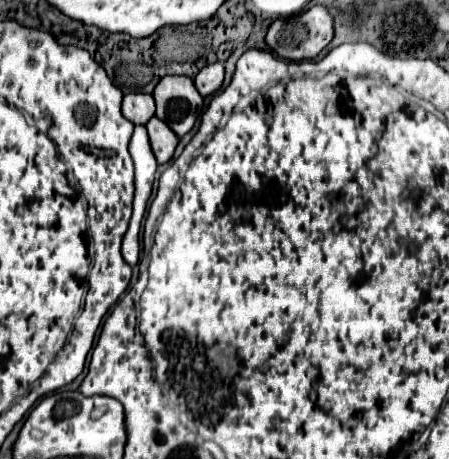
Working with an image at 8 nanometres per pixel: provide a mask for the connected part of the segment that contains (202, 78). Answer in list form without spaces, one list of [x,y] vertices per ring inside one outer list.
[[[215,62],[215,64],[205,66],[195,76],[195,86],[197,86],[201,96],[209,96],[209,94],[213,94],[213,92],[217,92],[221,88],[223,78],[225,78],[225,66],[221,62]]]

